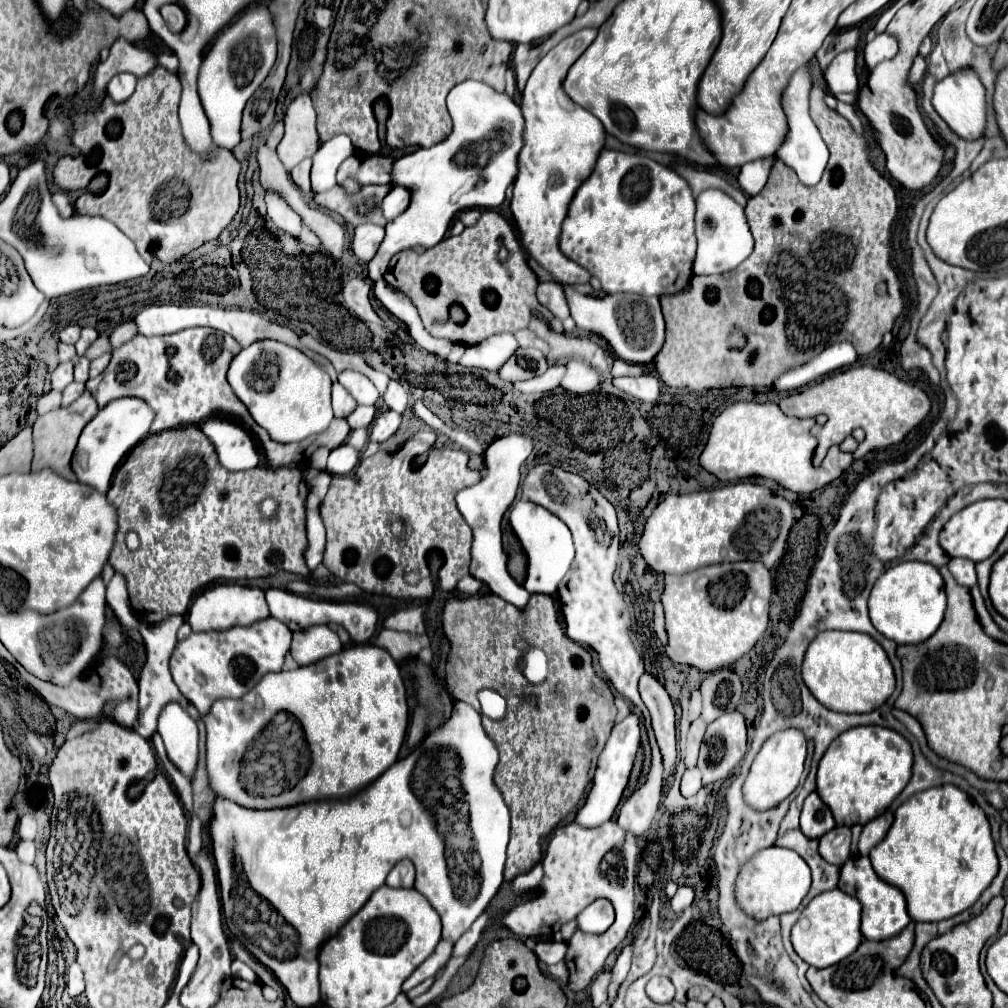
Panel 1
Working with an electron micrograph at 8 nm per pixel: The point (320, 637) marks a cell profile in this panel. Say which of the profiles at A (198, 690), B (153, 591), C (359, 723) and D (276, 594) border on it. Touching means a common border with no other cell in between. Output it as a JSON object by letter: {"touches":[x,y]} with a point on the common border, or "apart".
{"A":{"touches":[290,640]},"B":"apart","C":{"touches":[321,659]},"D":{"touches":[312,625]}}

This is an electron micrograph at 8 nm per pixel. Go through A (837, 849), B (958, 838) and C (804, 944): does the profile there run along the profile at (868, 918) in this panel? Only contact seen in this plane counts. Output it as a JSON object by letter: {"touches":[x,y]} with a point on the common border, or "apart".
{"A":{"touches":[844,861]},"B":{"touches":[891,885]},"C":{"touches":[859,903]}}

